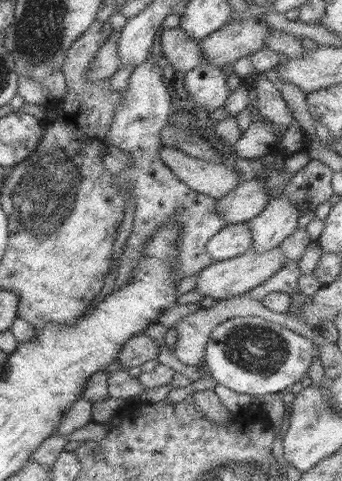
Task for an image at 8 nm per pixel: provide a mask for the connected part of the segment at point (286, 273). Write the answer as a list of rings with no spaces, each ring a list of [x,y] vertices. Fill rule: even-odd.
[[[300,259],[289,262],[276,272],[272,278],[266,280],[264,284],[256,286],[256,288],[253,288],[247,293],[258,300],[263,300],[264,296],[270,292],[285,292],[289,295],[293,295],[293,293],[300,294],[298,290],[298,279],[301,275],[300,266],[298,266],[299,262]]]

